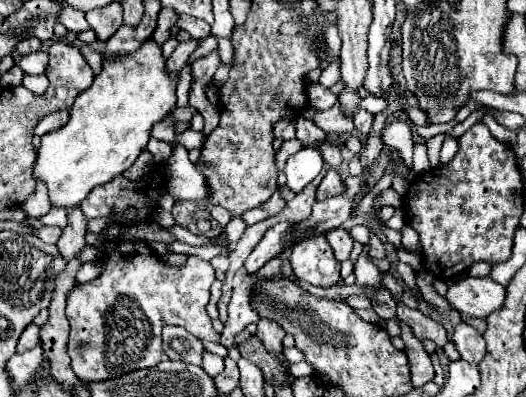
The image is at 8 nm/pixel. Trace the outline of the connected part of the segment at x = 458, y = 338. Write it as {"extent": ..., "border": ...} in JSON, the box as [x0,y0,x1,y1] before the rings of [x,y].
{"extent":[453,322,485,364],"border":[[[461,322],[455,326],[455,334],[453,334],[453,344],[457,348],[457,352],[461,354],[461,358],[465,362],[471,364],[479,364],[485,358],[485,340],[483,336],[471,328],[469,324]]]}

